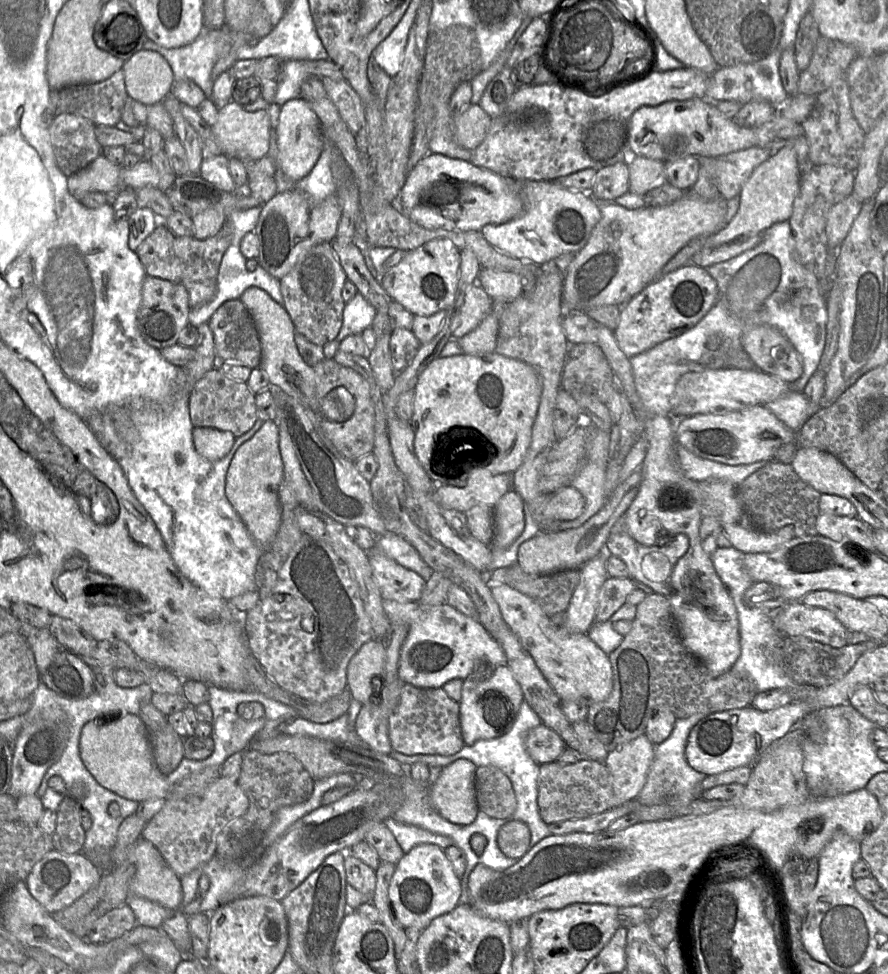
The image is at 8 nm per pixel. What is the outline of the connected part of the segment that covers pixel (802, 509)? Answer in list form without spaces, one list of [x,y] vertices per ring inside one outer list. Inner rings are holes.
[[[770,461],[737,486],[738,499],[751,526],[766,532],[792,526],[796,537],[818,534],[816,520],[820,513],[820,494],[797,475],[792,463],[783,464],[777,461]]]

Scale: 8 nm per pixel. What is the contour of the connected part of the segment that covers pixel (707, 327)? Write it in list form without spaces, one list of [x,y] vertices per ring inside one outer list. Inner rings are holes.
[[[787,221],[779,222],[763,232],[761,242],[754,248],[727,261],[706,268],[717,283],[717,296],[707,314],[693,327],[651,349],[629,358],[636,390],[642,401],[642,419],[669,416],[671,397],[677,380],[685,373],[706,368],[737,368],[753,370],[753,361],[743,347],[743,336],[757,325],[769,325],[779,329],[795,347],[802,361],[803,373],[790,384],[790,391],[802,392],[810,377],[817,371],[824,351],[828,322],[826,298],[815,275],[794,256],[795,240]]]

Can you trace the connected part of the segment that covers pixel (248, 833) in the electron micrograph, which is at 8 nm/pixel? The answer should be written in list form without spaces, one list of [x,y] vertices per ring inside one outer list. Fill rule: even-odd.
[[[247,749],[244,751],[241,772],[237,783],[245,793],[249,806],[243,815],[230,822],[218,835],[214,857],[224,863],[238,863],[248,869],[254,865],[273,844],[273,842],[269,841],[269,831],[279,809],[307,801],[313,793],[314,780],[303,765],[289,753],[277,752],[273,754],[263,754],[255,750]]]

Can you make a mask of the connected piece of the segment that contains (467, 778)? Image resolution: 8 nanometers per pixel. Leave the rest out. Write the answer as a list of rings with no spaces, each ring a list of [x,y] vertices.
[[[458,759],[443,767],[437,781],[424,789],[430,805],[453,824],[471,824],[477,816],[476,768],[470,760]]]

